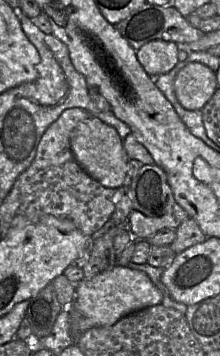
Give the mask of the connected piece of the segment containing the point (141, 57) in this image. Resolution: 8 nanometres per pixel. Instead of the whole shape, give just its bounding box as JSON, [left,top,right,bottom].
[136,40,178,78]

